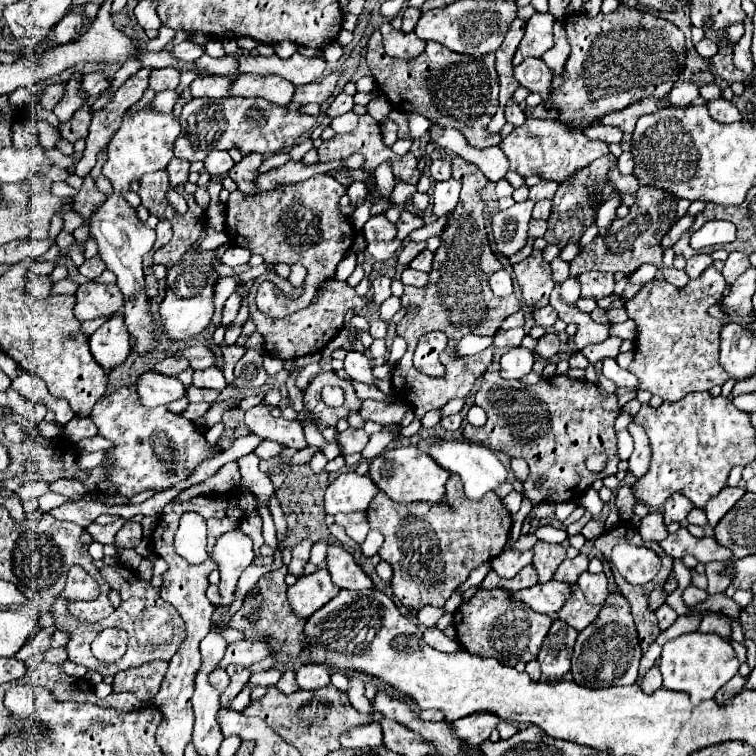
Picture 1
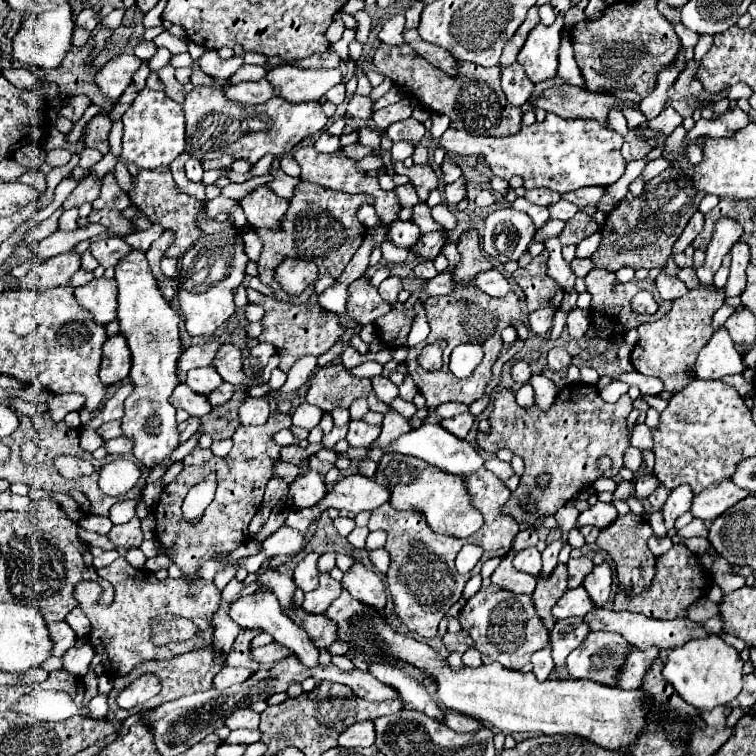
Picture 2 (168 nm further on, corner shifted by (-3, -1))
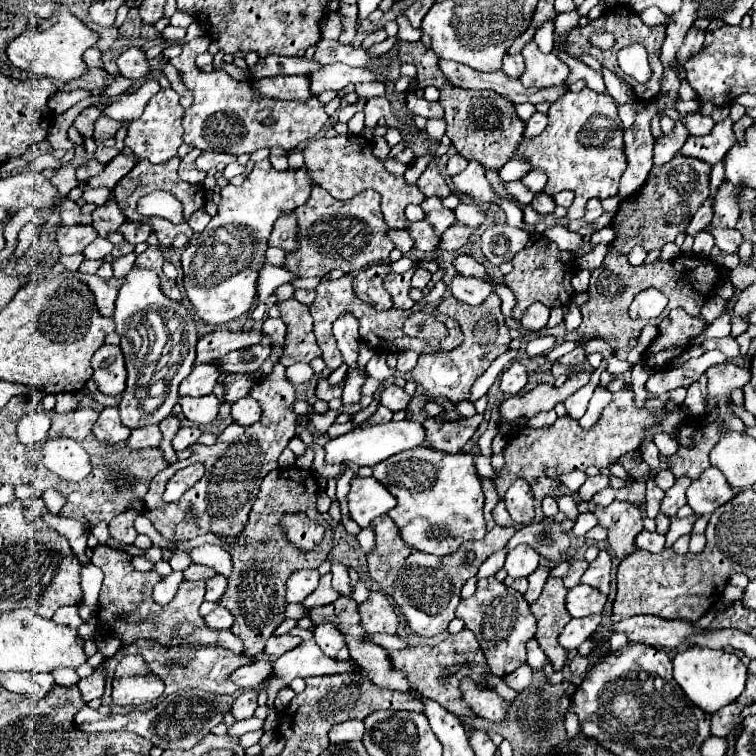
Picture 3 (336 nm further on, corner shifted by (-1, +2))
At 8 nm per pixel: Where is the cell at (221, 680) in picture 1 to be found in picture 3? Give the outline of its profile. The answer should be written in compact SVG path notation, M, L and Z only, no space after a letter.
M257 660L255 664L249 664L247 668L239 668L231 674L231 680L239 684L241 688L267 688L267 680L271 678L273 662L271 660Z

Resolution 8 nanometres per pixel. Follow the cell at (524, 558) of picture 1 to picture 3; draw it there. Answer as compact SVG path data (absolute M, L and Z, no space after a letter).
M523 544L523 546L519 546L519 548L515 548L507 554L505 570L513 578L525 578L525 576L529 576L531 572L537 570L539 560L541 560L541 556L535 556L535 550L527 548Z

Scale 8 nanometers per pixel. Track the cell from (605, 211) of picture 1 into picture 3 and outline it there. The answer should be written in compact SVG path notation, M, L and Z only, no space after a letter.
M725 118L715 124L713 132L707 136L689 136L681 152L685 156L697 156L705 160L707 164L717 164L723 160L727 150L735 144L735 134L733 134L733 120Z

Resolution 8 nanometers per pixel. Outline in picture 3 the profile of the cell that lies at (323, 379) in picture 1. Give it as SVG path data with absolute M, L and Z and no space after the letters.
M319 380L319 384L317 384L317 398L319 400L329 402L333 398L341 398L341 394L343 394L343 386L331 386L327 380Z

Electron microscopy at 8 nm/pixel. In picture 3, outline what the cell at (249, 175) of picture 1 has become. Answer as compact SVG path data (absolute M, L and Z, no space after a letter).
M291 214L291 216L283 216L283 220L277 220L277 222L275 222L275 228L273 228L269 246L281 248L281 250L285 250L285 252L295 252L295 250L299 248L297 240L299 240L297 216Z

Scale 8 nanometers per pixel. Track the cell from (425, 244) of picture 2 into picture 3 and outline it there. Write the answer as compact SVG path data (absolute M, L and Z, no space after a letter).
M455 222L451 228L447 228L447 232L443 232L441 236L441 246L443 250L459 250L461 246L465 246L469 242L473 230L469 230L465 224Z

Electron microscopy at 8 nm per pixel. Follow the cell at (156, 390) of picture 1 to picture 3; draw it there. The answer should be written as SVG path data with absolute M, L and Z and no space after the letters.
M207 394L201 398L181 398L179 400L183 414L187 420L191 420L193 424L209 424L217 418L219 414L219 400L215 394Z

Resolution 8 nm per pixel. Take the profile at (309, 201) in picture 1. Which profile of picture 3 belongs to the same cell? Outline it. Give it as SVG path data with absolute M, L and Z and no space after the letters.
M319 186L311 192L311 200L295 210L295 216L299 220L299 252L287 254L287 270L301 278L325 276L333 268L355 274L371 264L387 264L389 252L395 248L393 240L387 238L389 228L379 210L379 194L373 190L339 202Z

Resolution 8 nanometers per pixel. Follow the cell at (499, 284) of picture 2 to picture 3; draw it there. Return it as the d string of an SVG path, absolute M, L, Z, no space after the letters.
M455 276L449 284L449 290L457 300L471 306L481 304L493 292L489 282L479 280L479 278L465 278L465 276Z

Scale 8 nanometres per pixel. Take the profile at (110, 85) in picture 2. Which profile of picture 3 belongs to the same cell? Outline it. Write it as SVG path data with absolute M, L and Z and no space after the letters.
M129 48L127 52L123 52L117 58L117 66L121 70L121 76L133 78L133 80L149 76L149 72L151 72L149 60L145 58L145 52L141 48Z

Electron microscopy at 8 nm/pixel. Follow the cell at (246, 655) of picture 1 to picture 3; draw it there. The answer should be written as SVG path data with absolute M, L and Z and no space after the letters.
M289 634L271 636L271 640L267 640L267 644L265 644L265 654L273 656L273 658L279 658L285 652L293 650L299 642L301 642L301 638L295 638L295 636L289 636Z

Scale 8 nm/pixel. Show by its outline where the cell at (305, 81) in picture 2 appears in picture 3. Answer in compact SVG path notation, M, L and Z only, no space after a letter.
M331 64L323 66L319 72L309 74L311 76L311 90L315 94L325 92L325 90L343 90L349 84L359 84L359 82L387 82L385 76L369 70L369 68L351 68L347 64Z

